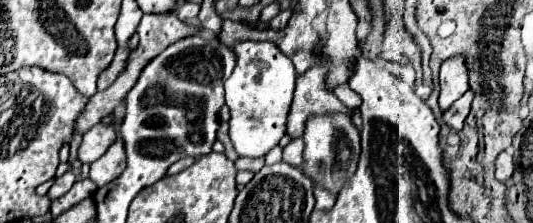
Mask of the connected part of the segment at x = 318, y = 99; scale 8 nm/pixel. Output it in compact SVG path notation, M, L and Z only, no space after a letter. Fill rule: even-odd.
M315 52L313 66L297 78L295 98L293 98L289 120L287 120L287 132L293 138L299 138L303 134L303 124L309 114L325 114L325 112L351 114L351 110L345 108L325 84L329 68L331 68L329 56Z

